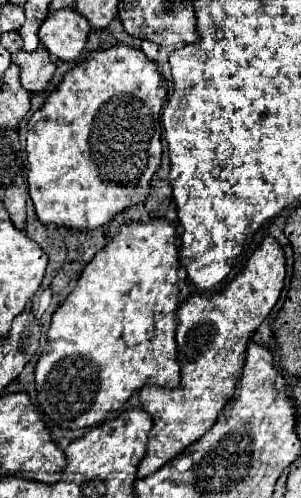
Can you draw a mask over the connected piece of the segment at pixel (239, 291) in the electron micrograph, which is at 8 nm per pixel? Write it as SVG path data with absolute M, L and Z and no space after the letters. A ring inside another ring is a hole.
M267 235L255 249L241 273L221 291L211 295L191 295L177 309L177 357L181 363L181 383L175 389L143 387L141 407L153 417L147 455L139 465L139 477L147 477L185 451L195 439L203 437L217 415L233 397L243 373L245 347L253 331L275 307L285 279L285 255L281 245Z

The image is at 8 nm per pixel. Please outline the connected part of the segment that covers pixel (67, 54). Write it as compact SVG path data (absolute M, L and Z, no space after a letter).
M59 9L47 15L39 27L39 39L53 57L73 61L81 55L89 29L89 21L79 11Z

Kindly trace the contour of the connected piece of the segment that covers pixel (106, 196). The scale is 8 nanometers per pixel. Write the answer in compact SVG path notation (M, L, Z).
M113 45L93 51L87 59L65 73L55 91L49 93L43 107L29 119L27 161L29 161L29 197L41 223L91 231L109 223L129 205L143 203L149 193L149 181L161 165L161 109L167 97L167 81L139 47Z

